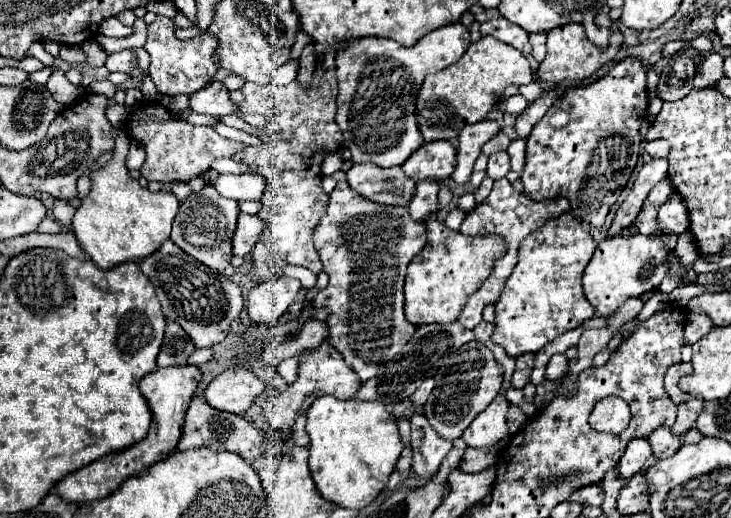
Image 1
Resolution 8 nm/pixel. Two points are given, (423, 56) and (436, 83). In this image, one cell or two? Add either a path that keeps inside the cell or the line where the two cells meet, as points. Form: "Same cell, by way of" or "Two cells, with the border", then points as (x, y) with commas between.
Two cells, with the border (426, 142), (421, 134), (416, 113), (417, 98), (423, 82), (429, 74), (440, 72), (453, 64), (453, 62), (457, 62), (472, 43)

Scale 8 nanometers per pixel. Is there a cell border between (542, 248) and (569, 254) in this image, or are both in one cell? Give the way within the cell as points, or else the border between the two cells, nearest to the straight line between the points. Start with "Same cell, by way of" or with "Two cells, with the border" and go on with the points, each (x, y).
Same cell, by way of (556, 251)

